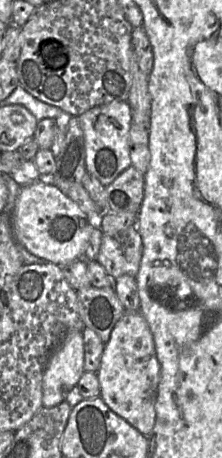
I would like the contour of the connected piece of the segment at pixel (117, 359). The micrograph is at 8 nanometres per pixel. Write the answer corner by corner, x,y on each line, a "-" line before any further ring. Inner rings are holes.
125,311
117,321
105,343
96,373
100,383
100,397
107,406
148,437
156,419
160,364
156,357
153,334
140,311

